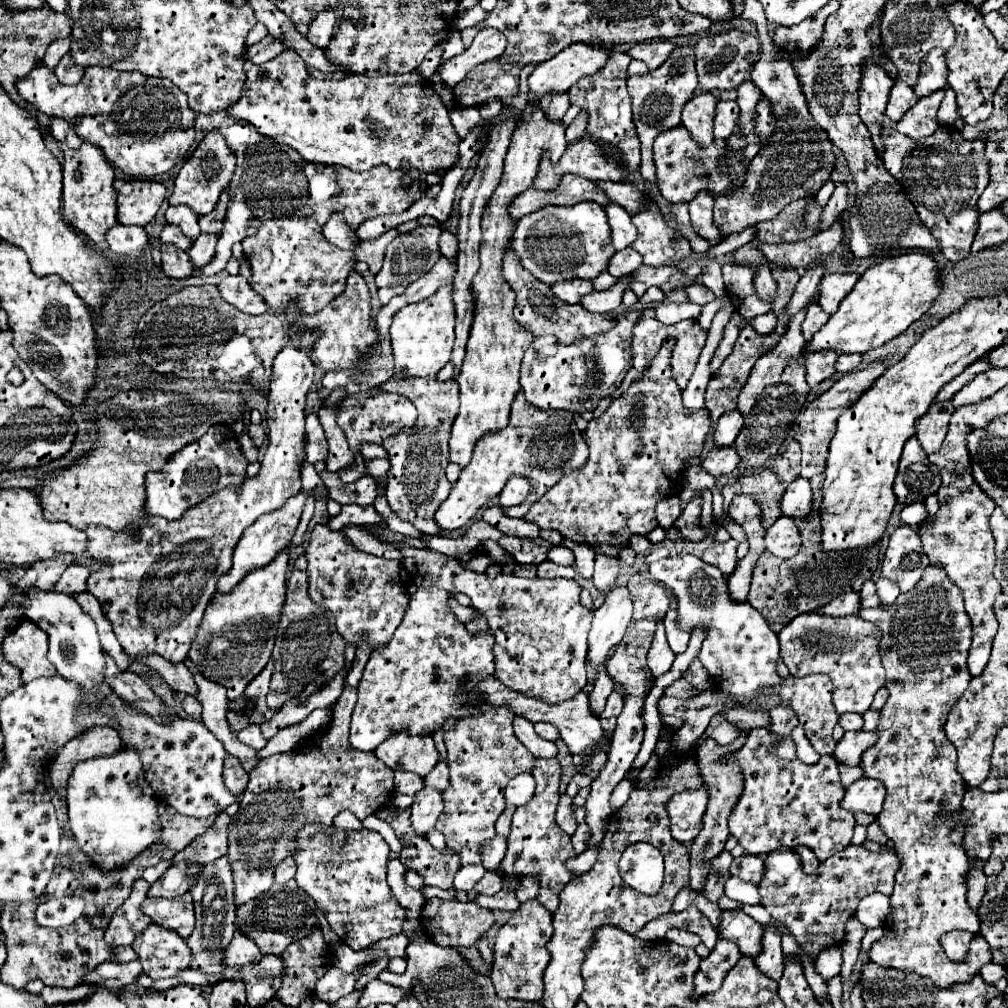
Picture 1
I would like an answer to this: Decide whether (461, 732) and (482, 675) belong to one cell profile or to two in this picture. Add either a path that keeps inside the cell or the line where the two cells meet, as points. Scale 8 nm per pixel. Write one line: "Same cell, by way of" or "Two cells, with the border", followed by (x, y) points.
Two cells, with the border (454, 721), (459, 721), (460, 719), (465, 718), (471, 718), (474, 717), (475, 714), (483, 714), (487, 709)

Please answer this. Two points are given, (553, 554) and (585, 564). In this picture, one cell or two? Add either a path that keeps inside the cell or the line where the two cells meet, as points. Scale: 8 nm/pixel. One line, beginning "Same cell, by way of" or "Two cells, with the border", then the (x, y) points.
Two cells, with the border (560, 542), (561, 546), (567, 547), (570, 551), (572, 551), (572, 553), (574, 553), (575, 566)

